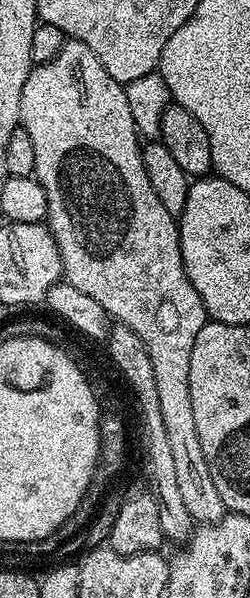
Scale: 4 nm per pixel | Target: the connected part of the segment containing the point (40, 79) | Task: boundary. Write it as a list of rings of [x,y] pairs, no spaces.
[[[68,39],[62,45],[58,57],[45,63],[35,64],[26,77],[26,85],[22,85],[20,126],[26,129],[26,133],[30,133],[30,141],[34,145],[34,178],[40,182],[42,189],[46,189],[46,209],[48,210],[46,225],[51,229],[54,241],[60,250],[64,266],[63,278],[70,285],[74,285],[74,289],[86,293],[86,297],[94,297],[94,301],[102,305],[102,309],[109,317],[117,324],[130,328],[142,341],[142,345],[146,345],[146,353],[150,353],[150,365],[154,365],[154,381],[158,385],[158,397],[162,405],[162,422],[166,425],[166,437],[170,437],[174,470],[178,476],[178,490],[180,490],[182,502],[186,505],[186,513],[190,513],[192,520],[200,525],[217,523],[226,514],[226,508],[222,497],[218,494],[218,488],[214,485],[214,477],[210,477],[210,465],[206,465],[206,453],[202,453],[202,441],[198,441],[198,428],[194,425],[194,408],[190,406],[190,352],[194,350],[194,340],[198,338],[198,329],[202,329],[202,325],[209,322],[208,311],[202,305],[202,297],[198,297],[198,289],[190,285],[190,277],[186,277],[184,272],[177,216],[171,215],[166,205],[162,205],[158,193],[154,193],[154,188],[150,186],[150,177],[146,177],[142,136],[136,129],[133,114],[130,113],[125,84],[114,81],[114,77],[106,73],[94,49],[82,45],[82,41],[77,39]]]

